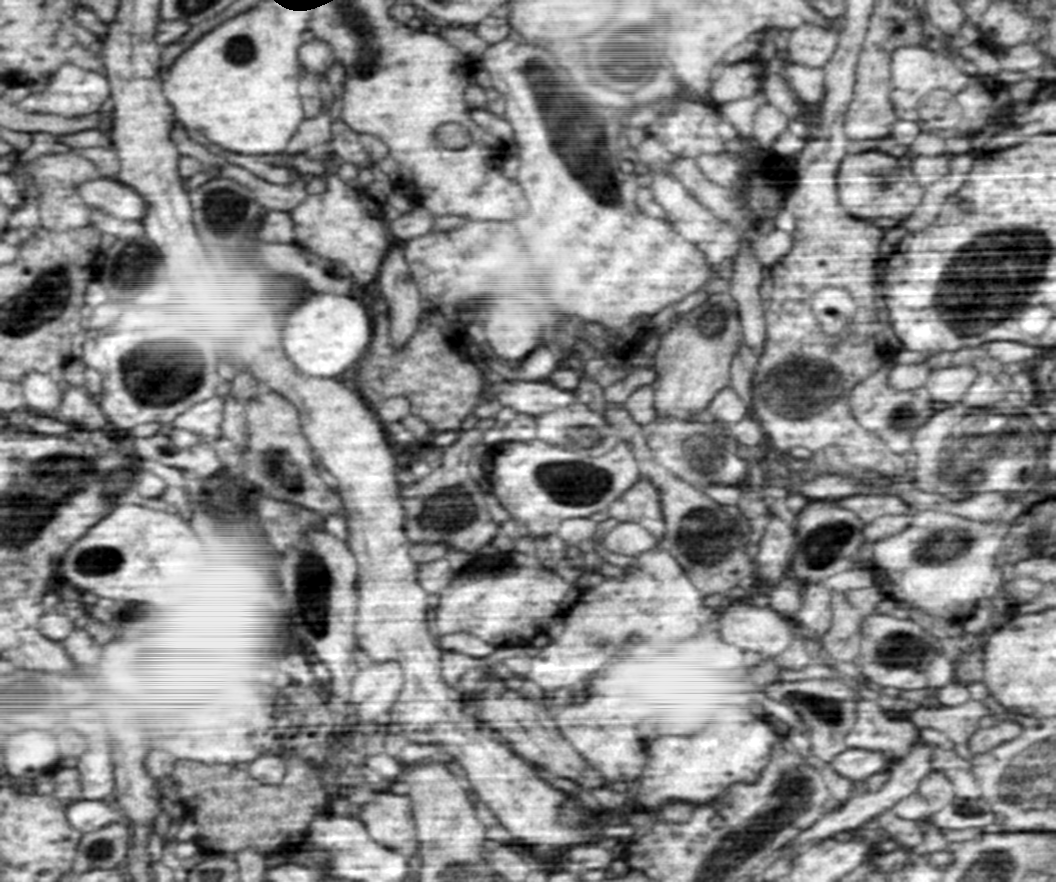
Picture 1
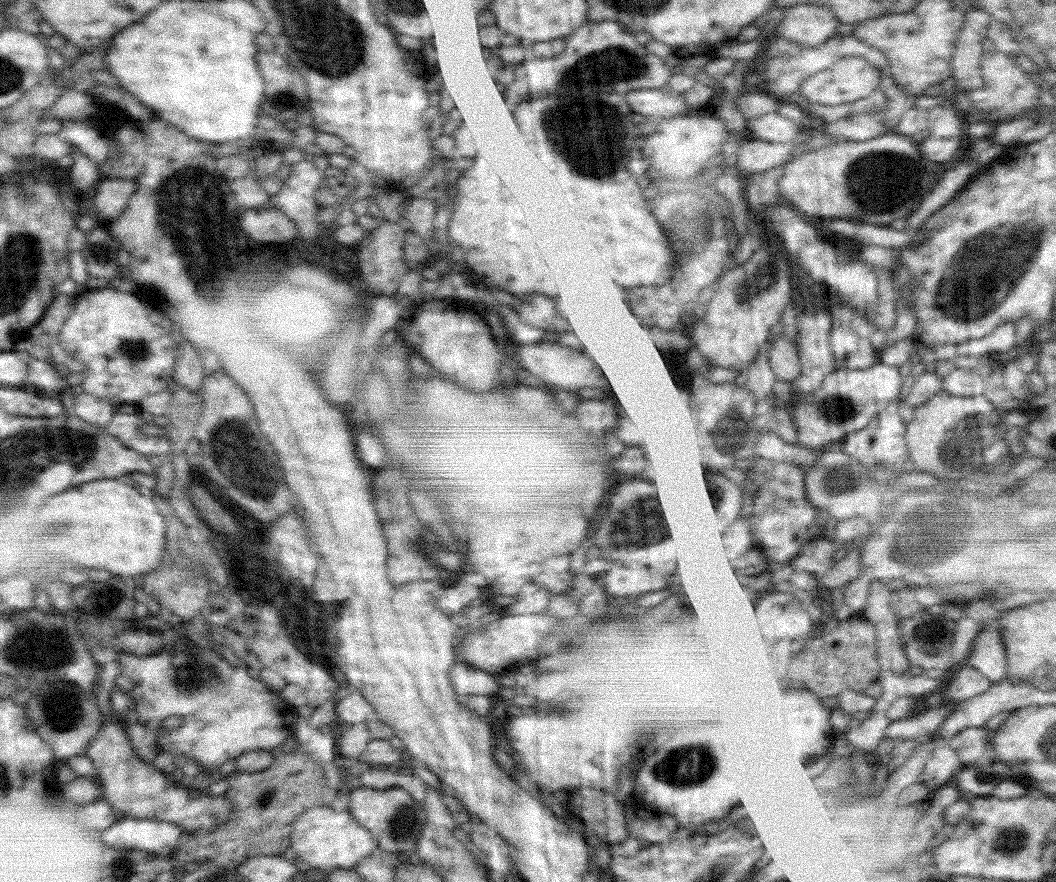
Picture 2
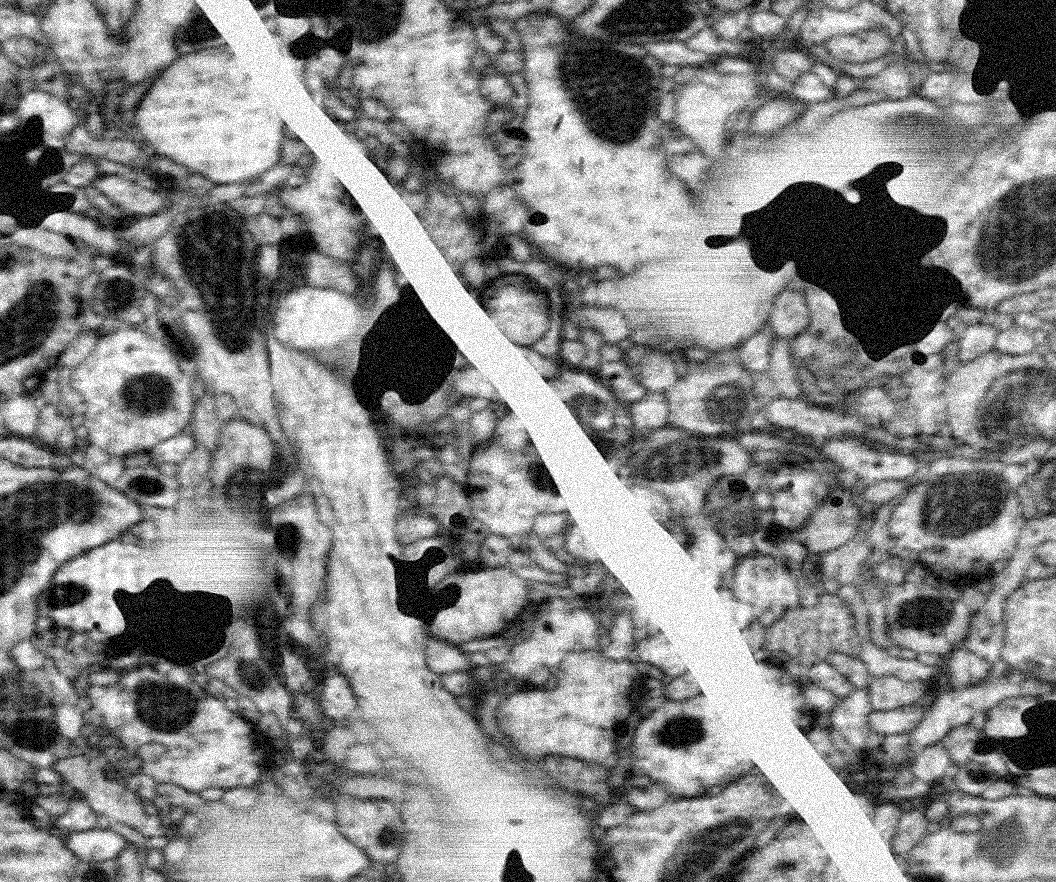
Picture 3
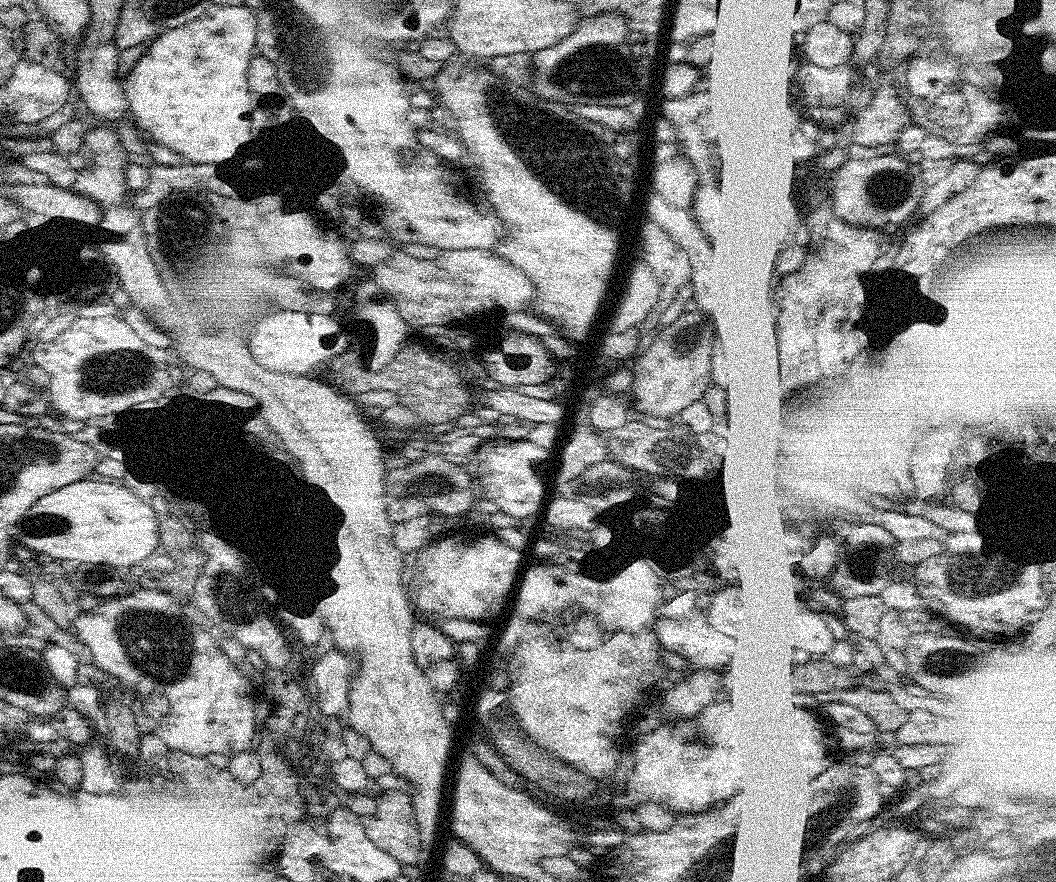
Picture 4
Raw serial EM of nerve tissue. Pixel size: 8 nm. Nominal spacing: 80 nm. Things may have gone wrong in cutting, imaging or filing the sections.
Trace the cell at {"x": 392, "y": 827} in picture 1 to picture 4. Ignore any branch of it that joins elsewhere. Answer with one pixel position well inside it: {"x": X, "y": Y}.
{"x": 391, "y": 825}

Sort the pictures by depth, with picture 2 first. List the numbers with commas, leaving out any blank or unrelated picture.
2, 3, 4, 1

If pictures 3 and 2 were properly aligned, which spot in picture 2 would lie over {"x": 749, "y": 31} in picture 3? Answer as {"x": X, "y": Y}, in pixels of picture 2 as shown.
{"x": 714, "y": 79}

